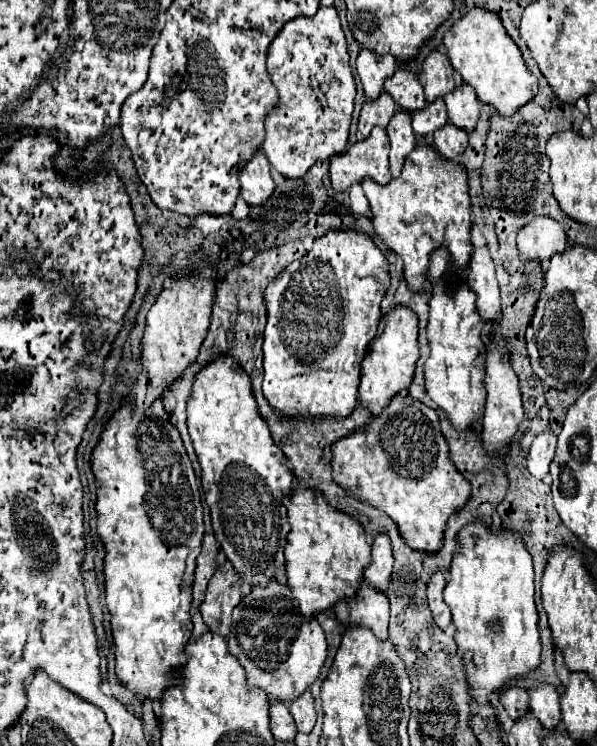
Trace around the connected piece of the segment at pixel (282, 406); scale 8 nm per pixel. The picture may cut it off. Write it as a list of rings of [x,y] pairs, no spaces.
[[[343,230],[343,232],[327,232],[325,236],[317,238],[313,244],[313,250],[307,252],[301,260],[291,262],[265,290],[265,304],[269,310],[269,320],[267,320],[267,328],[265,328],[265,342],[263,342],[263,350],[265,350],[265,360],[263,360],[263,368],[265,368],[265,378],[263,378],[263,396],[267,398],[269,406],[281,416],[281,418],[333,418],[333,420],[345,420],[351,416],[351,412],[357,406],[357,386],[359,386],[359,376],[361,376],[361,362],[369,350],[371,340],[375,338],[379,320],[381,320],[381,300],[385,296],[389,288],[389,264],[385,254],[373,244],[373,240],[367,234],[357,234],[351,230]]]

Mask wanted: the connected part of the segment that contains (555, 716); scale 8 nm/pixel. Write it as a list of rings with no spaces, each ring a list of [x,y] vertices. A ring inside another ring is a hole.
[[[539,686],[529,692],[531,698],[531,714],[547,728],[555,730],[561,724],[561,706],[559,694],[553,686]]]

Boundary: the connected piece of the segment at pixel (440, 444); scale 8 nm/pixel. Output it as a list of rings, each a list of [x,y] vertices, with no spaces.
[[[403,394],[395,396],[381,416],[373,416],[369,426],[333,444],[333,478],[359,502],[383,510],[397,524],[397,530],[409,548],[427,554],[437,554],[443,548],[447,520],[451,514],[463,510],[471,492],[469,482],[449,460],[437,412]]]

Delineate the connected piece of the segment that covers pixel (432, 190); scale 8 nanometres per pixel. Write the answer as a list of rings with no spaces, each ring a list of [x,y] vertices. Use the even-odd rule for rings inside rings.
[[[421,146],[405,160],[403,172],[387,186],[365,178],[363,192],[373,212],[375,234],[383,240],[387,250],[403,260],[403,278],[413,292],[429,292],[429,258],[437,248],[445,248],[453,262],[453,268],[465,278],[471,260],[471,200],[467,172],[461,164],[443,160],[431,146]]]

